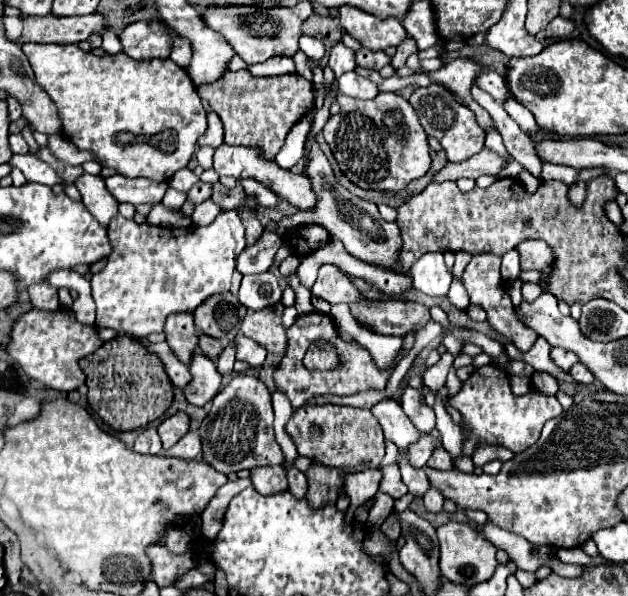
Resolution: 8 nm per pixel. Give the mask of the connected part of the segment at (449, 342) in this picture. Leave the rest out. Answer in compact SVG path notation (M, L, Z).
M447 335L443 339L442 344L447 348L447 351L451 353L454 357L457 357L459 355L462 347L465 345L462 339L458 339L453 335Z

